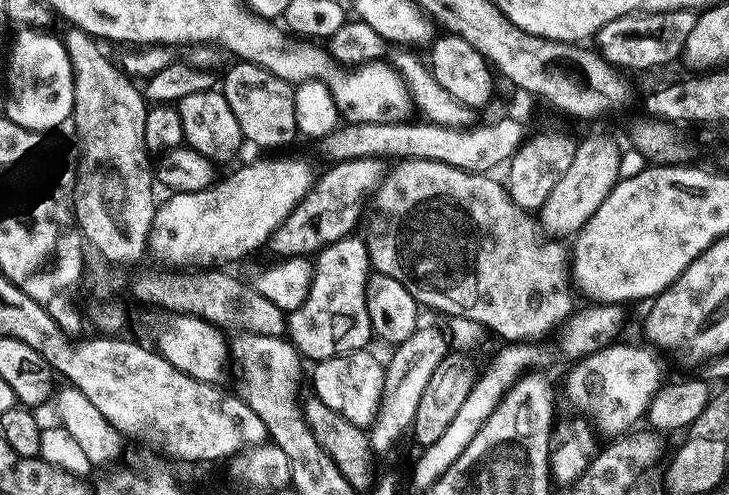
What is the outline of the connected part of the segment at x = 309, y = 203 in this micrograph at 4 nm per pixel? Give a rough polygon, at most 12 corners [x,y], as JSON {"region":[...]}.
{"region":[[333,163],[276,227],[270,248],[308,258],[353,235],[390,172]]}

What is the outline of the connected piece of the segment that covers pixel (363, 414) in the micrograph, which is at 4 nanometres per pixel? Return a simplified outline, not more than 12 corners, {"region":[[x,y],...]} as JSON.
{"region":[[367,349],[319,361],[314,394],[366,428],[384,398]]}

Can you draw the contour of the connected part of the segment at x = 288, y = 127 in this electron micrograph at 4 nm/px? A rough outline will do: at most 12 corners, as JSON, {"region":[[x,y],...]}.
{"region":[[236,62],[222,91],[262,150],[297,139],[291,83]]}

